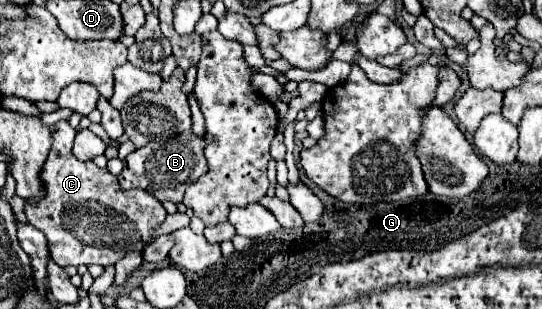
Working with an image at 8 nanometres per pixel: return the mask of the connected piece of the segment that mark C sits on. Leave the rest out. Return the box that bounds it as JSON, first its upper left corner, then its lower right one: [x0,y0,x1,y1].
[24,120,164,266]

